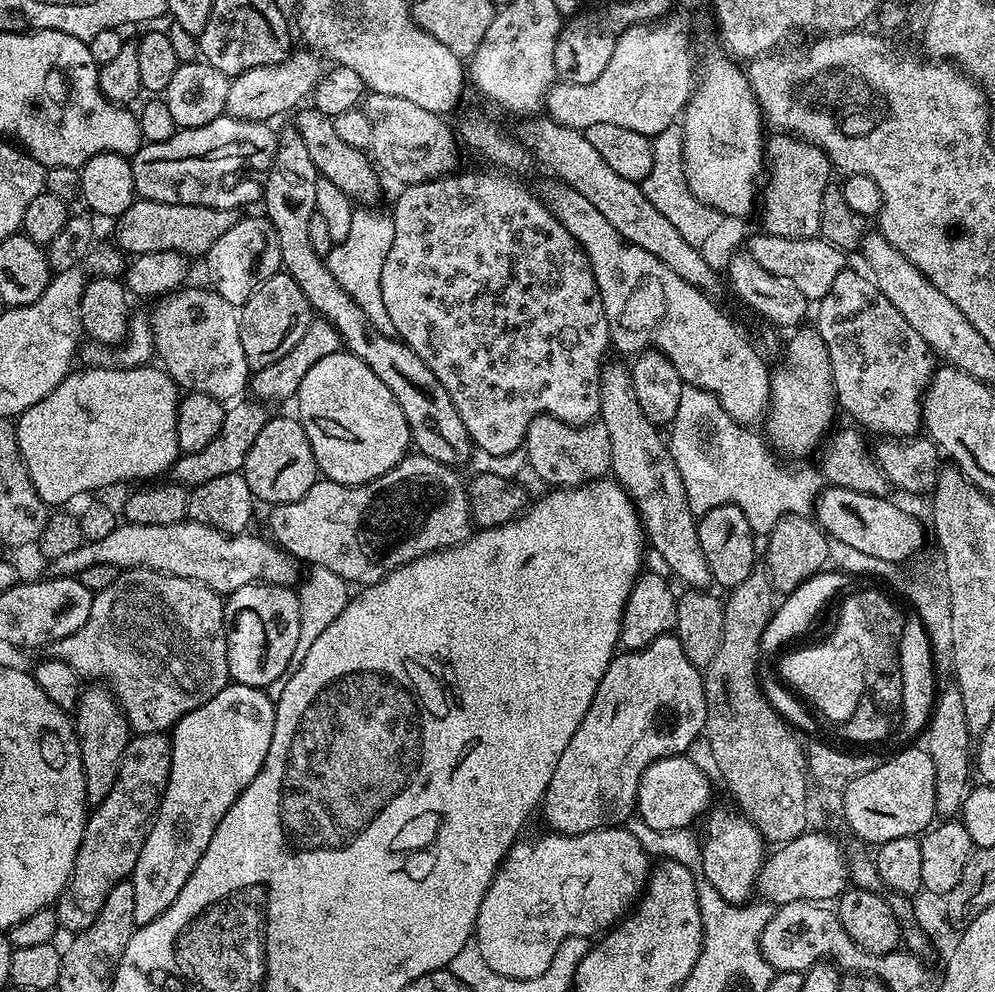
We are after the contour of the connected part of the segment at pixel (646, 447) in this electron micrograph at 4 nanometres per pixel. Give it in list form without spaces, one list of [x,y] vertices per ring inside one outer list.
[[[605,363],[600,370],[600,414],[599,423],[606,426],[610,433],[610,454],[612,455],[611,475],[616,482],[628,491],[628,496],[636,503],[636,513],[644,526],[644,534],[651,551],[662,554],[670,565],[672,576],[680,579],[688,588],[708,590],[714,581],[710,574],[710,566],[706,562],[706,554],[702,551],[702,542],[698,542],[697,517],[692,515],[686,486],[682,482],[682,474],[678,474],[678,466],[674,466],[674,458],[670,454],[665,437],[660,437],[661,429],[642,414],[642,405],[638,402],[638,394],[634,394],[634,382],[629,365]]]

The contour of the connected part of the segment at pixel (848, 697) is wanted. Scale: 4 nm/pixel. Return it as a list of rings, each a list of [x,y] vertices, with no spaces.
[[[831,642],[832,644],[812,644],[809,648],[785,651],[778,665],[778,676],[788,688],[803,698],[815,711],[820,711],[828,720],[842,722],[854,714],[854,706],[865,699],[862,655],[858,646]]]

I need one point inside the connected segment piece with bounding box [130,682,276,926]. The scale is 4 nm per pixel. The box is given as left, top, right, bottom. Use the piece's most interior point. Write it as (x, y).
(217, 749)

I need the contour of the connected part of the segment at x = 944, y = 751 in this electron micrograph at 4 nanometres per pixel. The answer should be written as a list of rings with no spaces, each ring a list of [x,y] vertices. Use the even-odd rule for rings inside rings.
[[[948,686],[935,697],[932,714],[922,736],[922,747],[934,762],[934,798],[936,815],[952,818],[964,805],[970,787],[968,779],[974,776],[974,737],[966,726],[966,706],[962,706],[962,694],[955,686]]]

